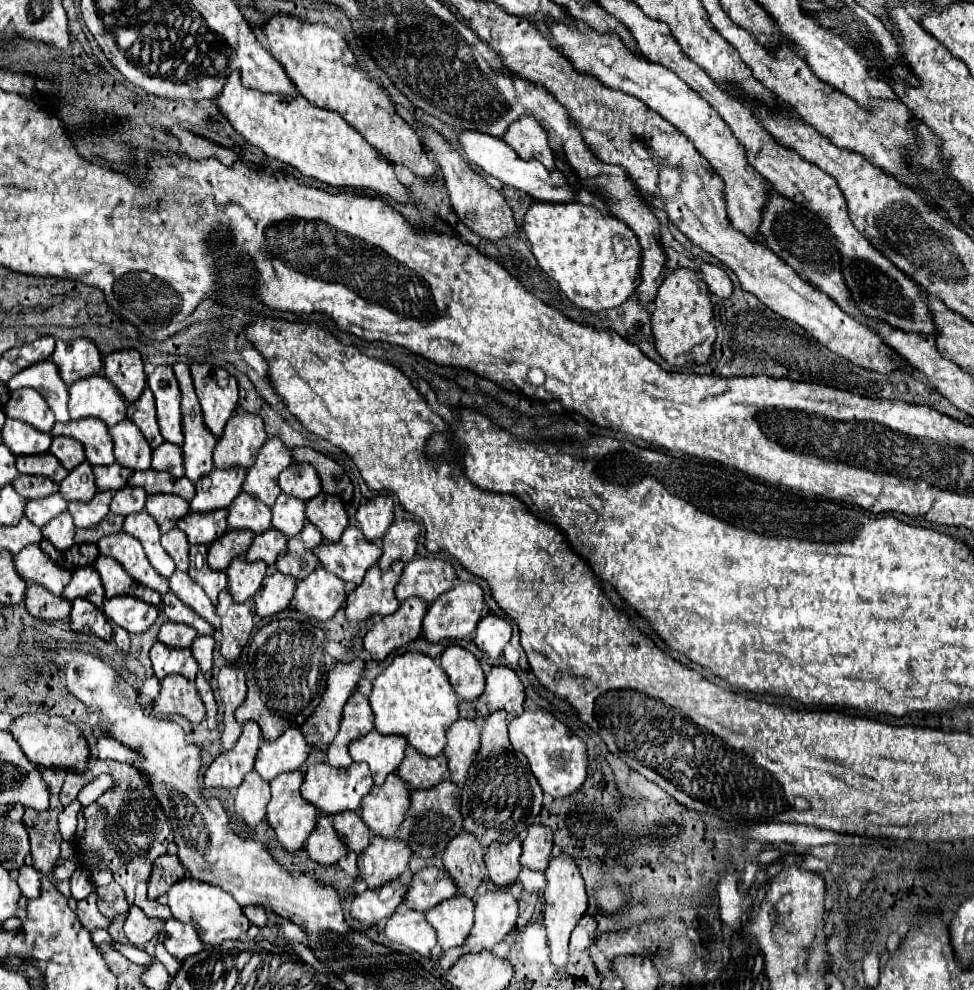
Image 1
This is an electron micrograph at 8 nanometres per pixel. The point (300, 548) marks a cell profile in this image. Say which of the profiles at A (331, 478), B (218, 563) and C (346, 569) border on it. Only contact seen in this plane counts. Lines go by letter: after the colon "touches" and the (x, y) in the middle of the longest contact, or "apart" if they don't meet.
A: apart
B: apart
C: touches (315, 554)

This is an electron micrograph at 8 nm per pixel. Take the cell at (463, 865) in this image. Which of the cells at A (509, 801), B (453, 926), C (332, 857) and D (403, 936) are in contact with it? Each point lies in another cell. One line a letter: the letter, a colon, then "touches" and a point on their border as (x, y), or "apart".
A: touches (475, 838)
B: touches (465, 894)
C: apart
D: apart

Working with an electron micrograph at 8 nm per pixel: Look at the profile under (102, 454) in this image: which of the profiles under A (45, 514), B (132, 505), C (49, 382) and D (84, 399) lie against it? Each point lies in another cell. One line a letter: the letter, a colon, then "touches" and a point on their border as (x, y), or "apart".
A: apart
B: apart
C: touches (62, 422)
D: touches (92, 417)

